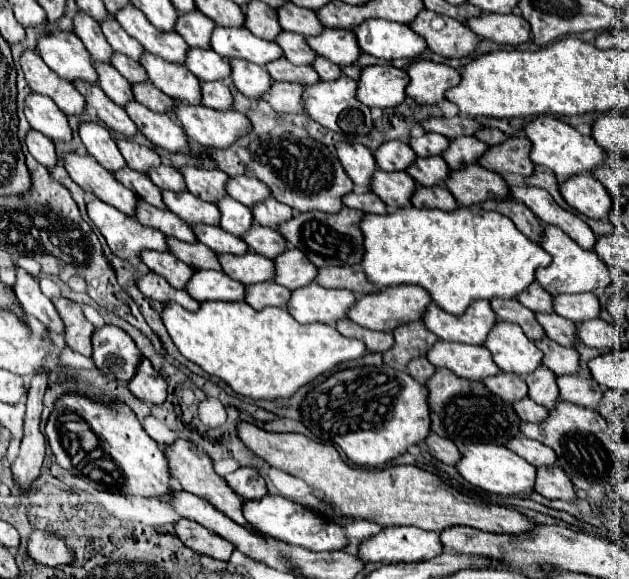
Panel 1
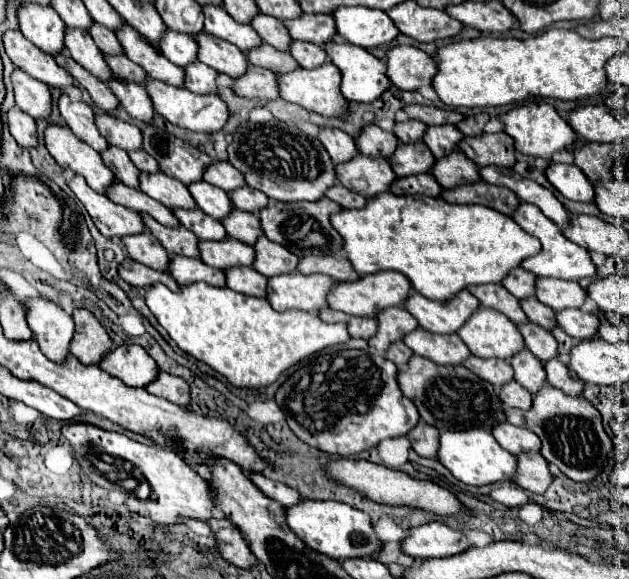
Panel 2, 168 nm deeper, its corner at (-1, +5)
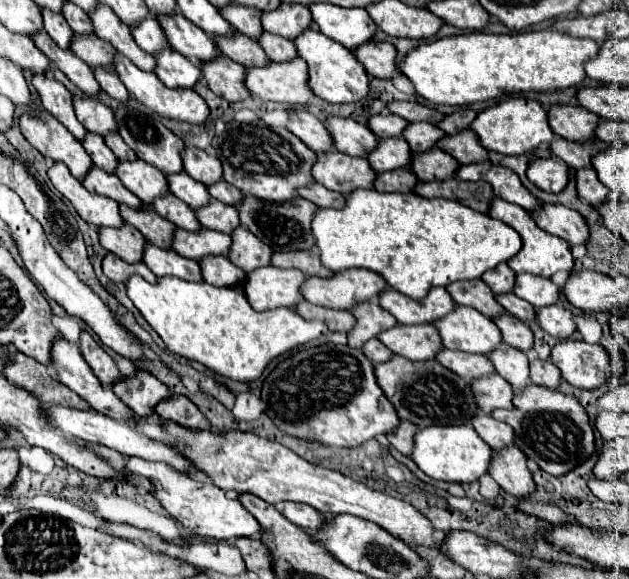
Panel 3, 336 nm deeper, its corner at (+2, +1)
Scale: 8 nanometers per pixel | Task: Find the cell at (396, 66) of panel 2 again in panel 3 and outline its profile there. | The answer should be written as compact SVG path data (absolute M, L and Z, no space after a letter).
M368 41L360 45L354 51L354 55L366 67L366 71L376 79L392 79L402 75L396 61L396 47L392 43Z

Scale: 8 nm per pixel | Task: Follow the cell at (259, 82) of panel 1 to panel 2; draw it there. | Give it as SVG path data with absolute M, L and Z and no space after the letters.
M201 31L193 35L197 41L197 59L209 67L213 67L219 73L227 73L229 77L237 77L247 71L249 61L245 59L245 53L231 43L225 43L223 39L215 39L213 35Z

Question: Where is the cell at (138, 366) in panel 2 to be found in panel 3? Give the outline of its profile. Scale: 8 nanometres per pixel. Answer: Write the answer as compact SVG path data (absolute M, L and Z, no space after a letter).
M138 371L128 377L120 377L112 385L112 391L122 403L126 403L136 415L148 415L158 401L170 395L168 387L150 371Z

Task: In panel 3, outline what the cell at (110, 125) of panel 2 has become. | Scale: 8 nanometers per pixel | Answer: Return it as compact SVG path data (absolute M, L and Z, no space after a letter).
M74 97L74 109L76 109L78 121L90 133L96 133L100 137L104 137L108 133L118 133L118 123L114 119L114 111L108 109L98 99L90 99L90 97L80 99L80 97Z

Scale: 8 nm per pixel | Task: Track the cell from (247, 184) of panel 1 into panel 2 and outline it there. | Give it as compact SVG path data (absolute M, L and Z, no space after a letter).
M213 161L211 165L207 165L205 173L203 173L203 181L211 183L215 187L221 187L227 193L245 185L243 175L227 161Z

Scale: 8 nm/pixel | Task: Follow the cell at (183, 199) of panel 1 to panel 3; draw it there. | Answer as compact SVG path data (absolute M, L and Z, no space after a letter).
M142 159L120 161L116 175L136 197L140 197L148 205L152 205L154 199L170 193L166 175Z

